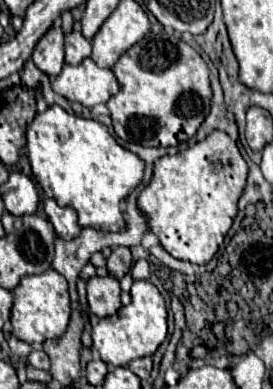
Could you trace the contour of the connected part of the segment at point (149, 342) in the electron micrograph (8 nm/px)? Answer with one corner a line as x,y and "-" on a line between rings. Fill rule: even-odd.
134,281
132,285
132,303
122,307
118,313
98,319
92,327
92,347
98,351
100,359
104,363
110,363
114,367
124,367
136,357
154,355
154,351
160,347
160,343
166,339
168,331
168,311
166,301
152,285
150,281

